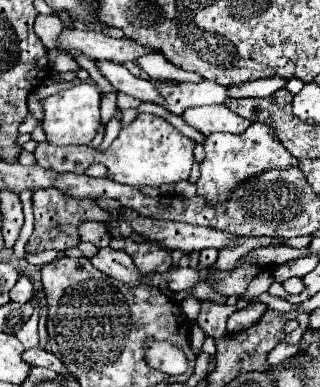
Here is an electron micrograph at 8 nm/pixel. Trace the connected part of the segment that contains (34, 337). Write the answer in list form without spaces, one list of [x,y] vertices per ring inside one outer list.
[[[32,301],[32,305],[34,305],[32,319],[26,321],[22,331],[16,335],[24,343],[24,347],[36,347],[38,345],[38,313],[40,313],[40,305],[38,305],[38,301]]]

